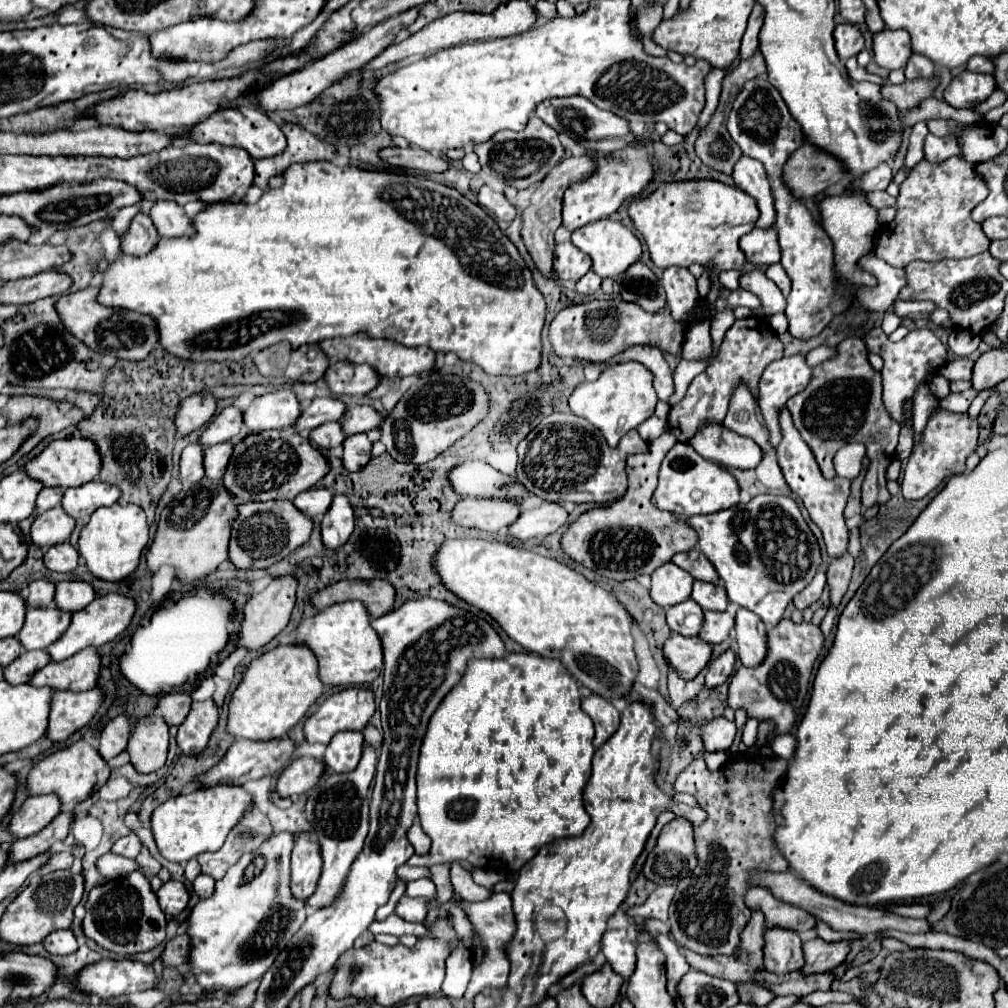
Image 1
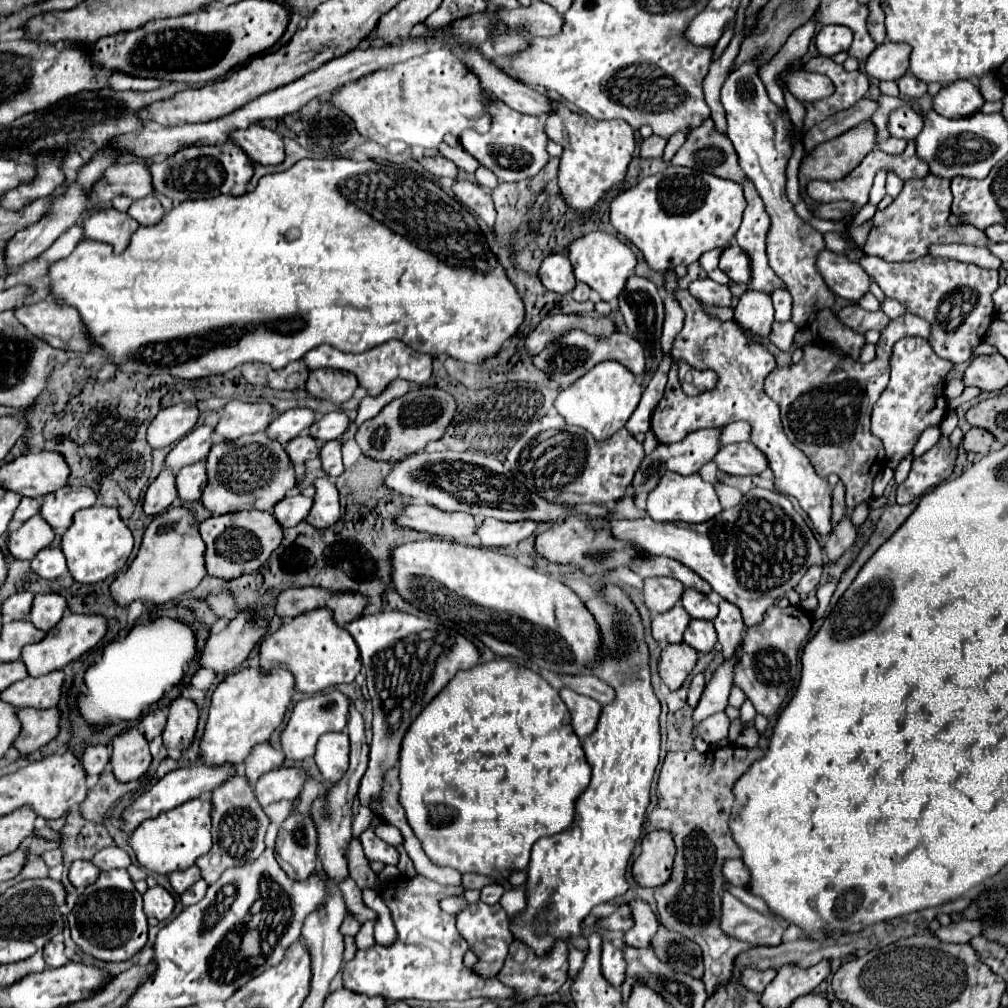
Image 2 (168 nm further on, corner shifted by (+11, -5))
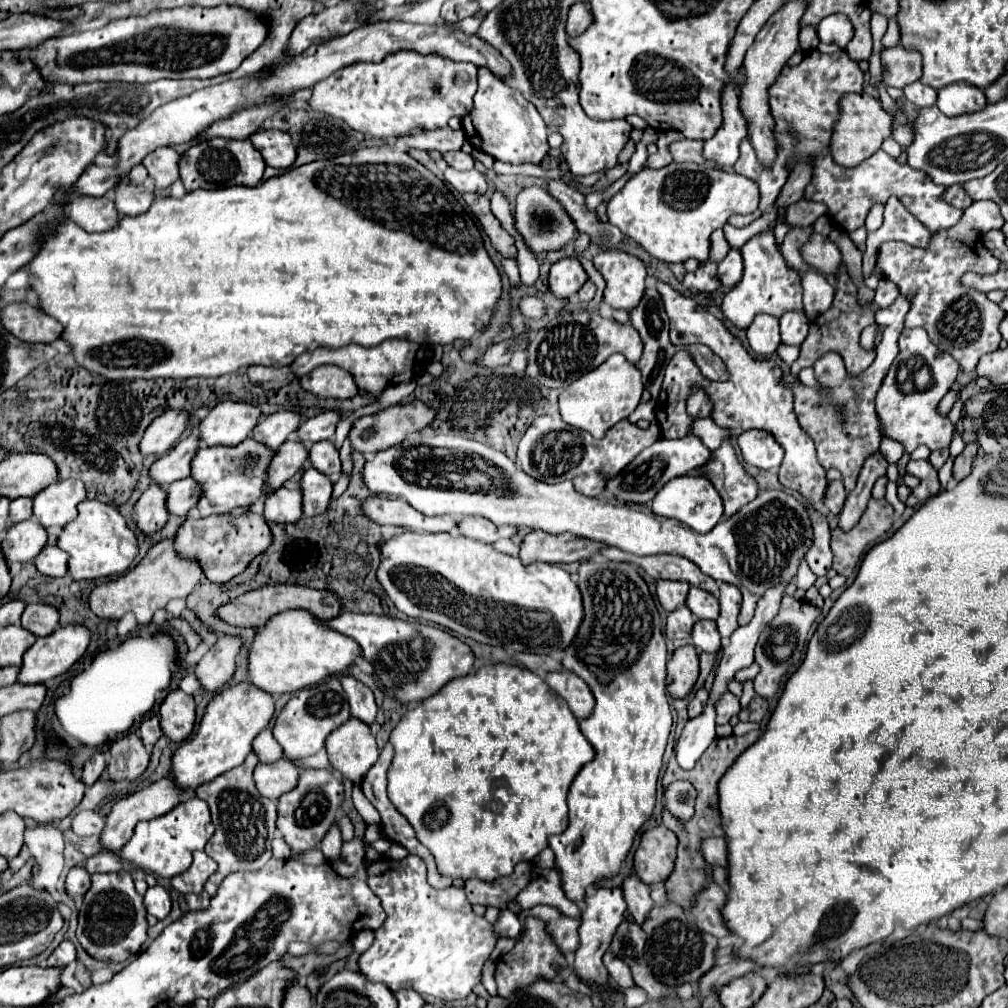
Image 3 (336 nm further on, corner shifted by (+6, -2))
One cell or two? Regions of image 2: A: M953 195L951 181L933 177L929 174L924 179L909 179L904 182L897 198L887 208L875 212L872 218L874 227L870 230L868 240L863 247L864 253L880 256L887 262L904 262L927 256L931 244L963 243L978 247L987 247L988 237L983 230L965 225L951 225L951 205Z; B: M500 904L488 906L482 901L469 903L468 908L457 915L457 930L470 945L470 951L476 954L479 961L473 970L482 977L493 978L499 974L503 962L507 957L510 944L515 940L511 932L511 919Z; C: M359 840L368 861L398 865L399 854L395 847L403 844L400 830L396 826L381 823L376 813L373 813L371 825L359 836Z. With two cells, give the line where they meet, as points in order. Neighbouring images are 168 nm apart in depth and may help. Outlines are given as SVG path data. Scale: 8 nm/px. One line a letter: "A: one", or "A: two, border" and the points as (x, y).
A: one
B: one
C: two, border (381, 823), (374, 829), (374, 832), (394, 847)

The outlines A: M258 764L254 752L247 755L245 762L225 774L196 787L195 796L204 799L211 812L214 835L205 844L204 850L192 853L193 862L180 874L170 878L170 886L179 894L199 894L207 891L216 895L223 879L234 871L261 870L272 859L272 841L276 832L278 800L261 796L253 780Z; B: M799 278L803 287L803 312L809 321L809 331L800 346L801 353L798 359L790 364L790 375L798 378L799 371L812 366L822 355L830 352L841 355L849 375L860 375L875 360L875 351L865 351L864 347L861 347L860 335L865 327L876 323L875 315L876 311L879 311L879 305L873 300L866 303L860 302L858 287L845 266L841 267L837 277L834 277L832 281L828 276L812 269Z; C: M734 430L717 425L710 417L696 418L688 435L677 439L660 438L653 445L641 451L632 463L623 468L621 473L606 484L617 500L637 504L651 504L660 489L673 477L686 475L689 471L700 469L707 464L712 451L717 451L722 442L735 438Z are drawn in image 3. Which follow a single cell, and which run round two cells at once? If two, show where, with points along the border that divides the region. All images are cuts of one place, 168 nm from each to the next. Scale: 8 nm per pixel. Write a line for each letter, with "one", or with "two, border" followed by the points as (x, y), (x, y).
A: two, border (204, 850), (216, 864), (216, 868), (203, 885), (204, 889)
B: two, border (832, 280), (834, 293), (829, 308), (809, 322)
C: two, border (690, 432), (693, 432), (711, 452)

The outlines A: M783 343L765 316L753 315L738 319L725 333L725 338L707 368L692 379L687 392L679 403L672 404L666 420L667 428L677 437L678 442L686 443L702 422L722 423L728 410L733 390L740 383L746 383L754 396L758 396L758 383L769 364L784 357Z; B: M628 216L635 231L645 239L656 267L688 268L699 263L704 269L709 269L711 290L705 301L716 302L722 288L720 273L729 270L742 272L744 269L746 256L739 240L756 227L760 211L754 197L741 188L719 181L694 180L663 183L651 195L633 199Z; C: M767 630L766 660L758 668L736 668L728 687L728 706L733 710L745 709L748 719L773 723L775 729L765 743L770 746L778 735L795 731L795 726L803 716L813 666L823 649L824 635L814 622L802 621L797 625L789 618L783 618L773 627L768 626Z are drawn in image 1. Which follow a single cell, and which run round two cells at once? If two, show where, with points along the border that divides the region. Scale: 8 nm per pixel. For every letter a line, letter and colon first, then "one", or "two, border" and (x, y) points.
A: one
B: one
C: one

